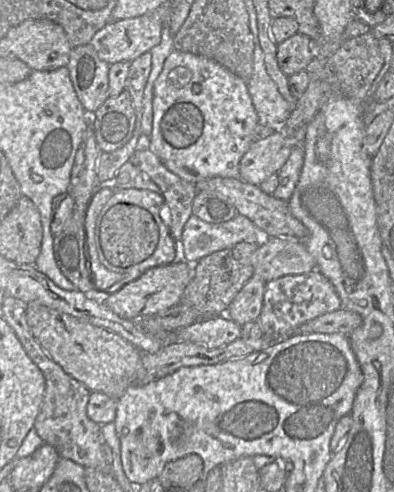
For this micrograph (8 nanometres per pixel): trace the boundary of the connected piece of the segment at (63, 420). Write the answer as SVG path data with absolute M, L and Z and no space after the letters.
M4 296L2 302L3 318L14 330L25 352L39 367L45 378L45 393L39 413L33 428L40 438L55 448L60 457L69 459L84 468L93 468L105 474L112 474L112 464L109 464L102 451L101 425L93 422L86 412L91 391L82 383L68 375L44 351L35 339L26 319L26 304L21 300Z

